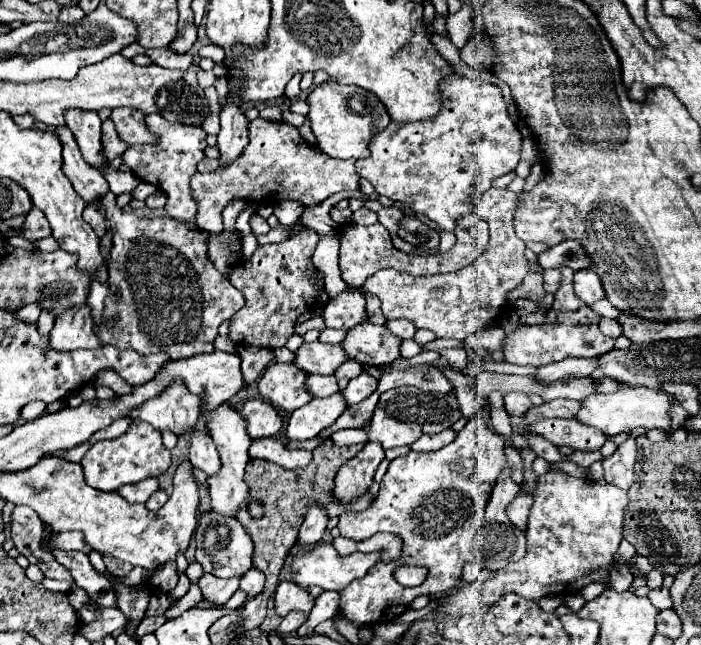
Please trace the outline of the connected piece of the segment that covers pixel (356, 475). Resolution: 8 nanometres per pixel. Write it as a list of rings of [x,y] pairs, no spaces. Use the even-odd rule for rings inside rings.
[[[366,443],[356,457],[346,461],[338,469],[334,477],[332,497],[340,503],[354,503],[362,495],[366,495],[372,485],[374,471],[382,459],[384,459],[384,449],[380,449],[378,443]]]

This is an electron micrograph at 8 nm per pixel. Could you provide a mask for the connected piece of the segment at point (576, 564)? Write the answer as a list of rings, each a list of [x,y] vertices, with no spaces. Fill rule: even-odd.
[[[548,471],[546,475],[538,477],[538,485],[532,497],[534,503],[530,507],[530,517],[526,525],[526,539],[528,539],[526,555],[520,561],[508,563],[504,569],[494,571],[492,577],[486,581],[474,581],[460,589],[444,593],[442,597],[438,597],[438,605],[434,607],[432,615],[438,617],[460,617],[466,613],[484,615],[484,611],[488,611],[488,607],[496,603],[496,599],[500,599],[500,595],[504,595],[506,591],[516,591],[516,595],[524,595],[524,599],[538,601],[546,595],[564,593],[568,589],[580,591],[588,583],[600,583],[606,589],[610,589],[610,571],[614,567],[614,555],[622,541],[622,529],[624,529],[622,523],[626,507],[630,503],[628,493],[610,483],[596,483],[592,479],[576,479],[566,473]]]

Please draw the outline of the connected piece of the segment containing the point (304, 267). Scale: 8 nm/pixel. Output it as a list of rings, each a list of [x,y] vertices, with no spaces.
[[[304,229],[282,243],[260,245],[250,259],[232,267],[228,279],[236,289],[242,291],[246,299],[244,307],[232,317],[228,337],[234,343],[266,349],[286,345],[288,337],[294,333],[298,317],[312,309],[312,301],[316,301],[320,289],[324,289],[324,275],[312,263],[318,241],[320,235],[314,229]]]

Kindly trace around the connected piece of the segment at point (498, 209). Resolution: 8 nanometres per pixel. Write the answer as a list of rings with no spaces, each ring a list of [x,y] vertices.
[[[494,187],[476,201],[474,211],[484,217],[490,227],[490,243],[486,251],[464,269],[430,277],[412,277],[394,269],[382,269],[364,281],[360,291],[378,297],[388,319],[410,319],[418,329],[434,331],[444,339],[464,339],[466,335],[488,327],[506,311],[508,293],[522,283],[532,265],[524,255],[524,241],[514,233],[518,203],[518,193]]]

